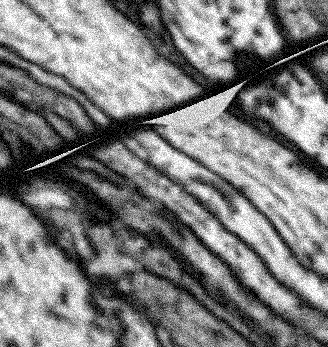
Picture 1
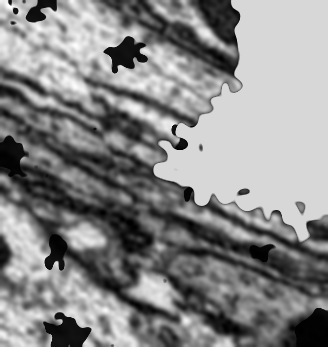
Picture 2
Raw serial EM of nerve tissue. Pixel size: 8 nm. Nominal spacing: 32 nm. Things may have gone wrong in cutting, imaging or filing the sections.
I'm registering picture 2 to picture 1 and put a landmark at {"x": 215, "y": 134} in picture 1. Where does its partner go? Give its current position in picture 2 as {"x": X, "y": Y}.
{"x": 200, "y": 84}

